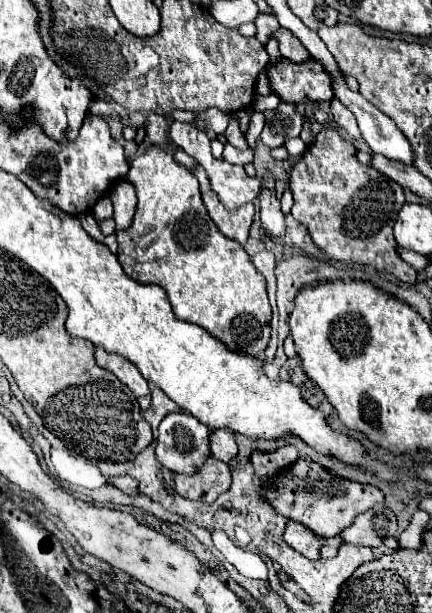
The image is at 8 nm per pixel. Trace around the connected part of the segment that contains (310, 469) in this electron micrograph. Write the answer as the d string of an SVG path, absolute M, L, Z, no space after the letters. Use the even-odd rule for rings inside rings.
M300 456L294 464L290 464L290 468L282 468L278 474L274 474L270 482L260 488L260 494L282 516L306 526L320 538L338 536L344 528L352 524L352 520L358 514L374 508L376 504L384 504L384 494L380 488L372 484L360 484L348 478L332 480L330 476L336 476L336 474L312 462L308 456ZM278 476L280 476L280 482L278 482ZM330 482L334 484L334 488L328 486Z

